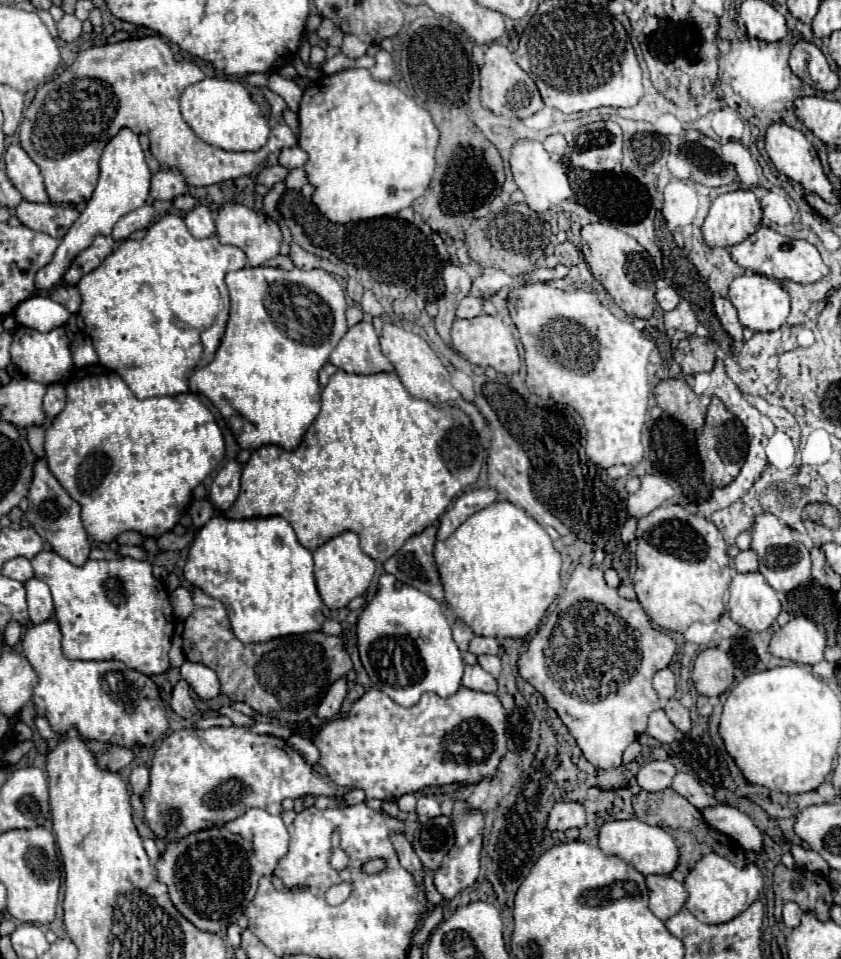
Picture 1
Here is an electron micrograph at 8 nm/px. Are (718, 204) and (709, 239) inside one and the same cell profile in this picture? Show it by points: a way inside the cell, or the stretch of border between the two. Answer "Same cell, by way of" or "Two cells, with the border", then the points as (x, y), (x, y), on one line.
Same cell, by way of (712, 222)

